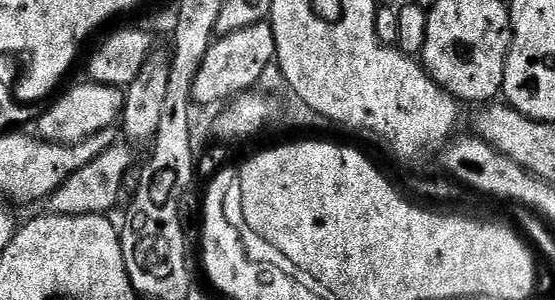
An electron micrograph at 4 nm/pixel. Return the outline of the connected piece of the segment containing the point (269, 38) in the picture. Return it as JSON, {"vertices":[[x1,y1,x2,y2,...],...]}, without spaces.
{"vertices":[[268,22,251,25,247,29,232,31,230,35,214,38,203,57,203,65,199,65,199,73,195,73,194,104,221,105,238,95,252,92,258,86,264,69,273,65,276,58,275,33]]}

